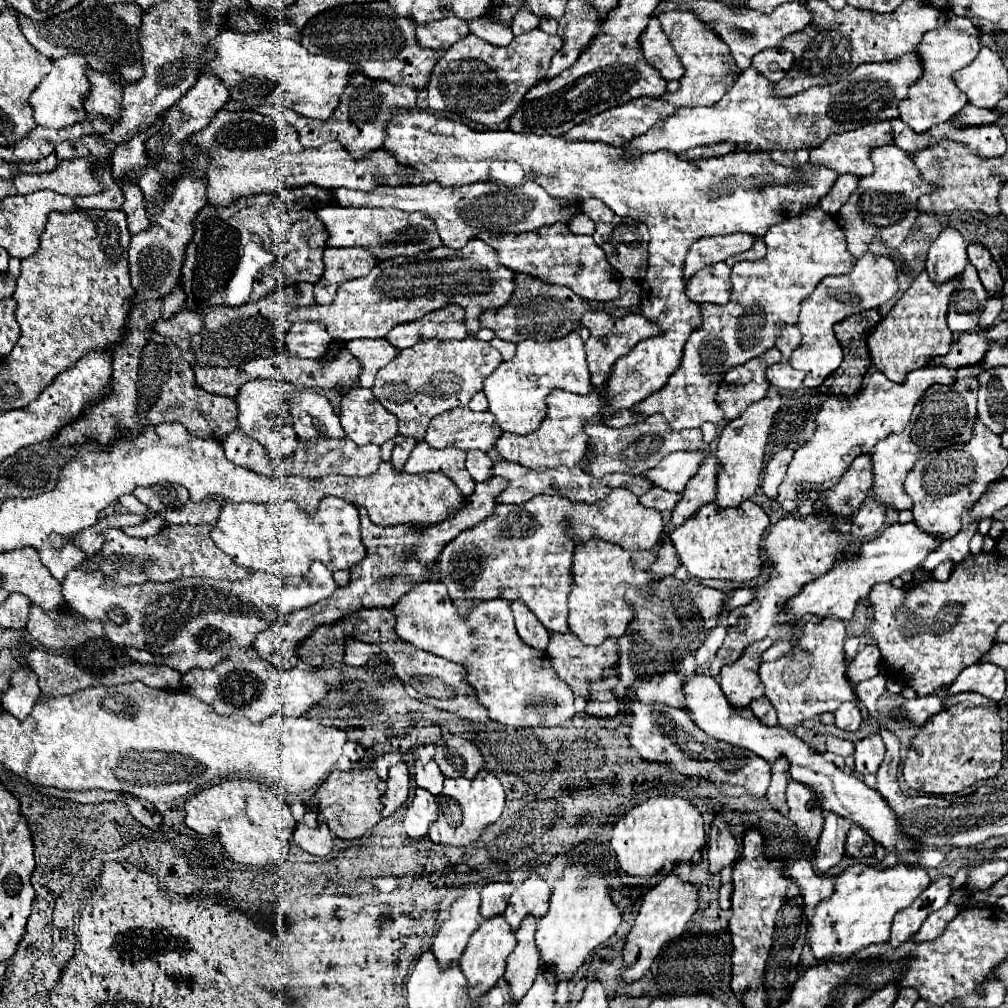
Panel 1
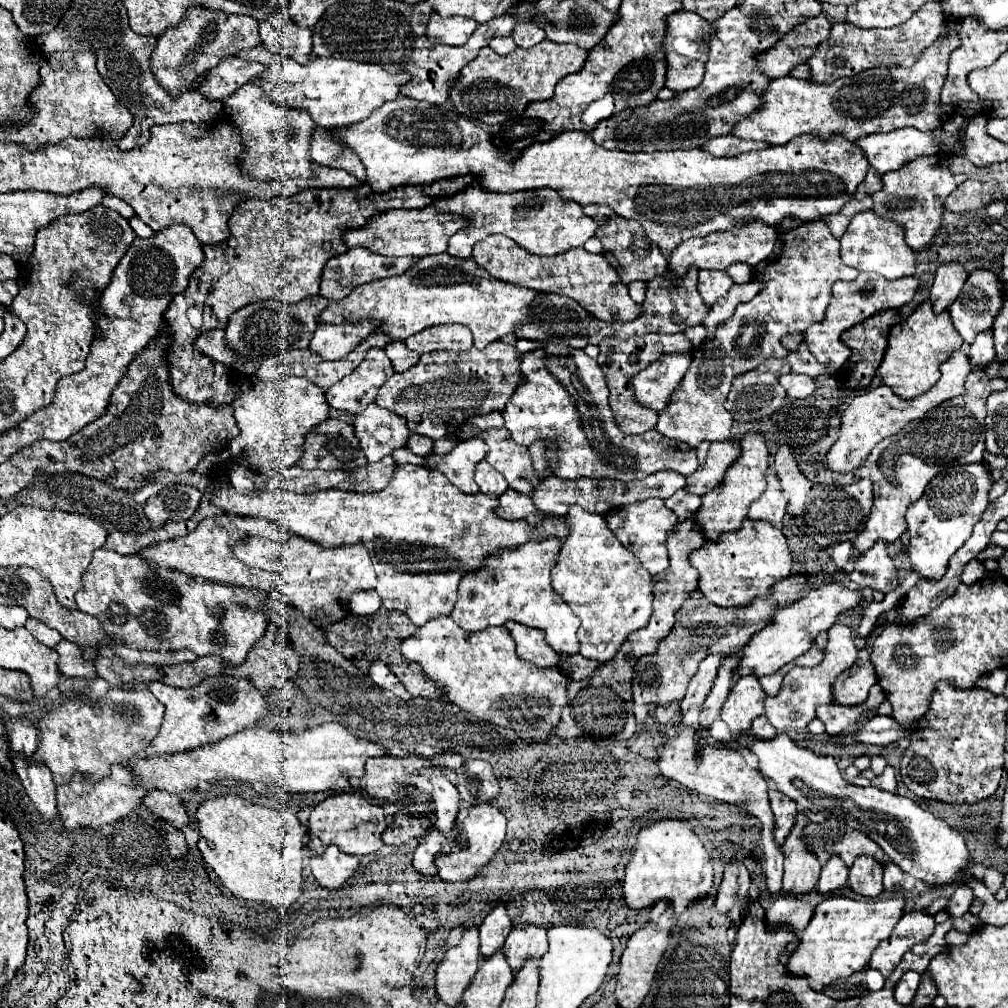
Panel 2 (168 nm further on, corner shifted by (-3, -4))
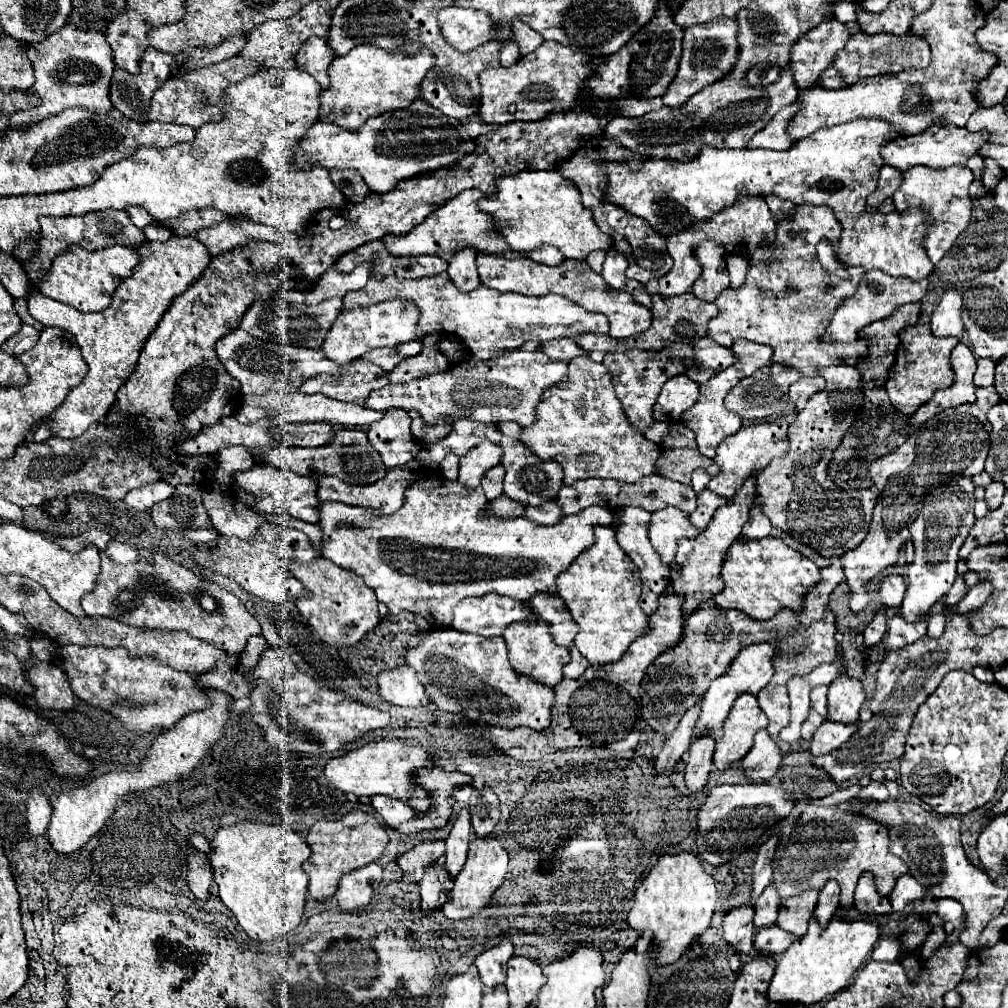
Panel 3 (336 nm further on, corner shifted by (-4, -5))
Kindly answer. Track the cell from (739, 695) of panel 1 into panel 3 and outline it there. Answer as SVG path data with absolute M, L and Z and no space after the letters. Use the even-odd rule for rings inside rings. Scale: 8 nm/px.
M740 694L716 736L714 758L720 758L720 766L732 766L742 760L760 728L766 728L766 714L760 710L756 696Z

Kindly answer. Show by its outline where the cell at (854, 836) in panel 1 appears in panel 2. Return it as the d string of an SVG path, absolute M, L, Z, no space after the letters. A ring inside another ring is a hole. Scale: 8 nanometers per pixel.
M857 857L853 867L849 869L849 887L851 891L877 897L883 891L883 867L873 857Z

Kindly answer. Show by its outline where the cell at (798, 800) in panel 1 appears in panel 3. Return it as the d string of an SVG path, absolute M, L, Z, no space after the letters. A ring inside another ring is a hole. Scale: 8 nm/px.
M804 890L792 898L786 898L780 904L778 926L800 938L808 928L808 920L814 914L816 902L818 902L818 890Z

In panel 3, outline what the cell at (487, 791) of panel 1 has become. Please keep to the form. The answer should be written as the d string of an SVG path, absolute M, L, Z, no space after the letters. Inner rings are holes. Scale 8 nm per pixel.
M474 836L474 840L470 842L470 848L468 848L466 864L460 870L460 874L454 878L454 886L448 892L448 898L460 898L460 900L450 900L448 902L450 906L442 906L444 916L452 918L452 920L476 916L482 906L490 904L494 890L504 882L506 864L508 864L508 852L502 848L502 844L496 840L496 836L482 838L482 840Z

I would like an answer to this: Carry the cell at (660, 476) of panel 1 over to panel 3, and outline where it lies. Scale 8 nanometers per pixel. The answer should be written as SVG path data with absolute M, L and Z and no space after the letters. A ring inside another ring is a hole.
M780 418L778 422L762 422L762 424L742 426L736 434L728 436L718 446L718 452L714 456L716 464L720 466L720 474L710 478L708 490L718 494L718 496L732 498L736 494L736 490L742 486L742 482L752 472L760 472L762 468L768 466L768 462L772 458L778 458L778 456L782 456L786 452L786 430L788 430L788 420Z

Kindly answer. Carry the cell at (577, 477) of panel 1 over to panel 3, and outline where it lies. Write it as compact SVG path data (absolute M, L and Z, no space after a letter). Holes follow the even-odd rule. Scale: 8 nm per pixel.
M652 474L652 476L642 478L640 482L634 482L634 484L616 482L616 480L602 480L602 478L586 478L586 480L576 482L576 486L562 486L560 494L556 496L556 502L560 504L564 514L576 514L578 510L588 508L592 504L604 506L608 510L638 506L638 508L644 508L648 512L654 512L654 510L664 508L664 506L676 506L684 514L690 514L696 508L696 494L692 492L690 484L672 482L670 478L664 478L660 474Z

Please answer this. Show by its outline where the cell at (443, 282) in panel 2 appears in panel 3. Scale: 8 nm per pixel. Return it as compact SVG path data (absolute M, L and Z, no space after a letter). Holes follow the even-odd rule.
M448 272L424 276L416 279L388 276L380 279L370 278L362 290L354 290L344 296L344 306L350 310L352 306L370 306L382 300L408 298L420 306L420 332L452 332L456 334L468 350L476 358L492 358L500 350L518 348L526 340L554 340L554 338L572 338L580 332L600 332L608 334L608 318L604 314L594 314L568 302L568 298L560 298L558 294L546 294L540 298L524 296L524 294L498 294L488 286L480 284L476 290L464 292L456 290L456 284L450 279Z

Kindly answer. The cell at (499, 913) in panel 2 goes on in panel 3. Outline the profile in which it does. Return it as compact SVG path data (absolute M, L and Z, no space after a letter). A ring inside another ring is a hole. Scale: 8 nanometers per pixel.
M504 938L498 946L484 950L482 954L476 956L476 966L480 972L480 980L486 988L494 988L498 984L504 984L506 980L506 962L512 956L514 946L510 938Z

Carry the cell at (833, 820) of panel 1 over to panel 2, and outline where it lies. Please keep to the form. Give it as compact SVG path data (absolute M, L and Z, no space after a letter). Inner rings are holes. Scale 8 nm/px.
M831 857L831 861L821 869L821 879L817 883L817 891L821 895L829 895L847 883L847 873L849 869L843 867L843 861L839 857Z

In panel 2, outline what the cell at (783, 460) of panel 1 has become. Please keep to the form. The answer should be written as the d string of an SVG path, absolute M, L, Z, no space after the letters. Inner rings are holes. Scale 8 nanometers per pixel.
M769 485L765 489L765 493L755 503L751 503L747 517L755 519L755 521L769 521L771 525L779 527L781 519L785 515L785 507L787 507L787 501L785 501L781 489L775 485Z

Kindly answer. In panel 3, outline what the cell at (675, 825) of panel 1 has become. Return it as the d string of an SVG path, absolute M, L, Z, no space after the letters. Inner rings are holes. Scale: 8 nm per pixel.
M662 854L650 874L636 888L628 924L636 930L652 930L654 942L660 946L656 962L670 964L676 962L692 944L692 940L710 926L716 900L718 892L714 878L708 876L708 872L702 868L698 854Z

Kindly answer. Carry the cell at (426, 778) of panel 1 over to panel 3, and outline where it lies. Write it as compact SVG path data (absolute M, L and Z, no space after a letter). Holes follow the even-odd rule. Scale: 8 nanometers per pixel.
M462 808L456 814L456 820L452 824L452 830L446 838L446 868L450 876L456 876L464 862L466 862L466 852L468 852L468 842L472 838L472 826L470 826L470 814L468 808Z

